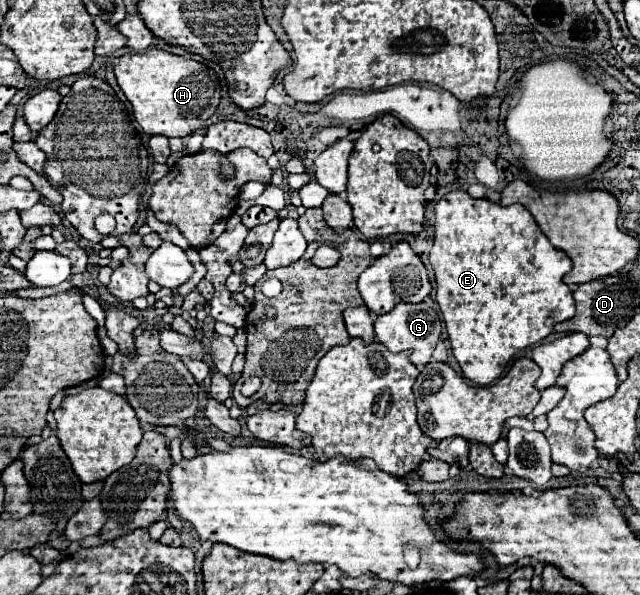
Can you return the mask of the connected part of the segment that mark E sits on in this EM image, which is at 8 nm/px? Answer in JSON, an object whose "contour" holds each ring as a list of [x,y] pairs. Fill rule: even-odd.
{"contour":[[[452,190],[436,204],[434,246],[430,250],[430,264],[434,268],[442,318],[464,376],[478,386],[492,384],[502,376],[512,356],[546,338],[554,324],[574,316],[574,298],[570,288],[562,282],[564,274],[572,270],[572,260],[566,252],[554,248],[540,232],[536,220],[522,204],[500,206],[488,198],[472,198],[466,190]]]}

